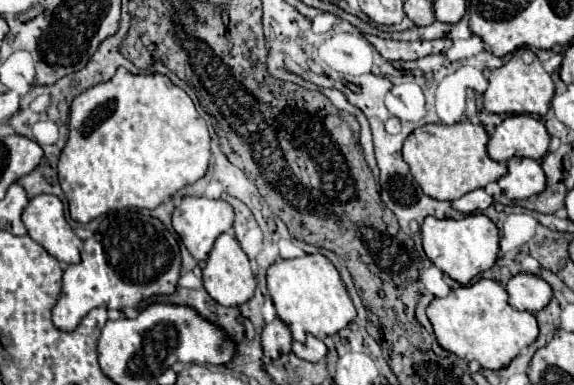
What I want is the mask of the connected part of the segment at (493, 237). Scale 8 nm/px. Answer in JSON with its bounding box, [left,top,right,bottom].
[422,214,500,284]

